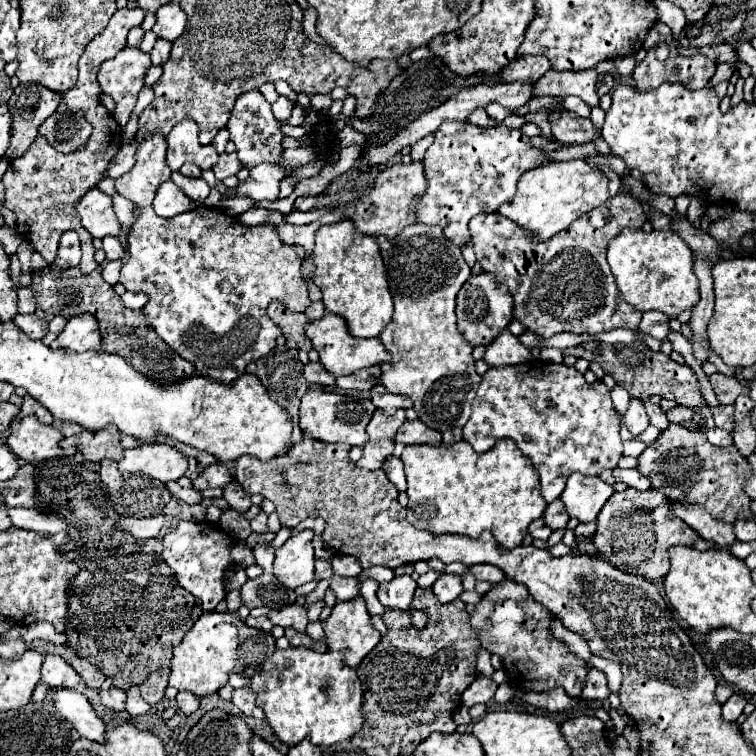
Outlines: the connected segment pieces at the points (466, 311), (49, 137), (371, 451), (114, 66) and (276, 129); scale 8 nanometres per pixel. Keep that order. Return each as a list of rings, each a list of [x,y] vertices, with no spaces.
[[[488,273],[472,275],[456,297],[456,317],[458,317],[458,331],[464,335],[464,339],[476,347],[476,345],[490,345],[514,319],[514,299],[508,291],[508,287],[498,285],[496,279]]]
[[[58,113],[48,117],[40,127],[38,135],[42,135],[56,151],[72,153],[88,139],[88,123],[82,115],[72,113]]]
[[[376,409],[372,421],[366,427],[370,439],[364,445],[364,455],[356,465],[364,469],[382,469],[386,457],[394,453],[394,435],[404,421],[406,421],[404,411],[396,411],[396,415],[386,417],[380,409]]]
[[[126,47],[122,49],[114,59],[104,61],[98,73],[100,87],[106,95],[110,95],[116,101],[116,121],[120,127],[128,123],[128,117],[136,105],[138,93],[144,85],[144,71],[150,67],[150,55]]]
[[[252,89],[252,91],[240,95],[226,129],[230,131],[230,139],[236,145],[238,159],[246,169],[256,167],[258,163],[278,163],[282,159],[284,135],[280,131],[280,125],[278,125],[274,113],[272,113],[270,103],[264,99],[264,95],[258,89]]]

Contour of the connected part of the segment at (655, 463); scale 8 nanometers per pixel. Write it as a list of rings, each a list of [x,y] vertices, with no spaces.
[[[670,423],[670,427],[662,431],[658,439],[638,457],[638,469],[640,473],[648,475],[648,479],[652,479],[652,489],[662,491],[670,499],[680,499],[682,503],[700,503],[714,519],[734,523],[738,519],[748,519],[752,513],[750,497],[742,491],[742,485],[750,475],[746,457],[742,457],[734,445],[714,447],[712,443],[708,443],[706,435],[700,431],[688,431],[684,427],[678,427],[676,423]]]

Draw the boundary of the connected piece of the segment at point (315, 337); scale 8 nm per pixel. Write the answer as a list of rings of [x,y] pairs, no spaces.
[[[326,313],[322,319],[310,321],[306,327],[306,335],[312,341],[312,347],[320,353],[320,363],[324,365],[324,369],[336,377],[352,375],[358,369],[380,365],[380,363],[384,363],[384,359],[388,359],[388,351],[384,351],[384,345],[380,343],[378,337],[374,337],[374,339],[352,337],[346,329],[344,319],[336,313]]]

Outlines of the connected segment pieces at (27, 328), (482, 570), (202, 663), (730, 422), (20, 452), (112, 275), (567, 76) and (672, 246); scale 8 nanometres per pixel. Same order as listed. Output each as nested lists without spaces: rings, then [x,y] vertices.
[[[16,315],[14,323],[30,337],[30,339],[42,339],[48,333],[48,321],[40,319],[38,315]]]
[[[472,565],[470,567],[472,575],[478,579],[478,581],[488,581],[488,583],[500,583],[506,579],[506,573],[498,567],[492,567],[492,565]]]
[[[202,613],[196,625],[184,635],[182,643],[174,647],[170,685],[178,691],[190,691],[198,697],[216,693],[222,685],[228,683],[228,673],[236,671],[242,677],[250,679],[254,671],[272,657],[276,641],[272,633],[252,629],[234,613]]]
[[[716,407],[712,409],[712,415],[714,415],[714,421],[716,421],[716,427],[724,429],[724,431],[732,431],[734,427],[734,419],[732,419],[732,407]]]
[[[24,417],[10,423],[10,437],[6,443],[16,457],[32,463],[58,457],[62,453],[58,445],[62,437],[64,435],[52,425],[40,423],[36,417]]]
[[[108,261],[106,267],[102,269],[102,275],[106,277],[106,281],[110,285],[114,285],[118,281],[118,273],[120,273],[120,267],[122,267],[122,261]]]
[[[550,69],[548,75],[538,79],[534,83],[534,97],[542,95],[576,95],[590,107],[598,107],[600,97],[596,93],[596,81],[598,73],[596,71],[554,71]]]
[[[624,229],[620,235],[616,235],[608,245],[608,265],[616,277],[618,289],[624,295],[624,299],[636,307],[638,311],[662,311],[668,317],[678,317],[684,309],[690,309],[698,303],[698,283],[692,269],[692,251],[690,247],[674,233],[674,231],[650,231],[644,233],[642,229]]]

